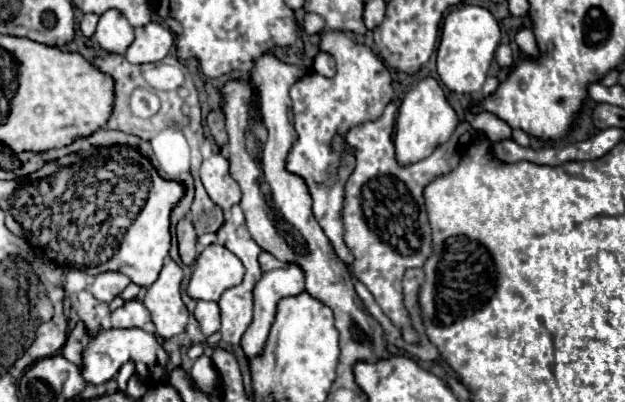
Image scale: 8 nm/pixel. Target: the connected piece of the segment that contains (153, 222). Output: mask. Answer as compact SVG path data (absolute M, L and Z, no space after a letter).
M132 147L132 155L140 155L142 157L140 163L144 163L144 167L148 167L148 173L156 175L156 179L152 179L152 187L150 187L146 205L142 207L142 211L138 213L134 223L128 227L124 241L120 243L120 249L112 257L112 263L108 263L108 267L112 267L112 271L128 275L140 287L150 287L160 275L160 269L164 265L164 257L170 253L170 243L172 243L170 213L184 197L186 187L182 181L168 181L168 179L160 177L156 167L152 165L152 161L146 159L142 153L138 153L138 147Z

